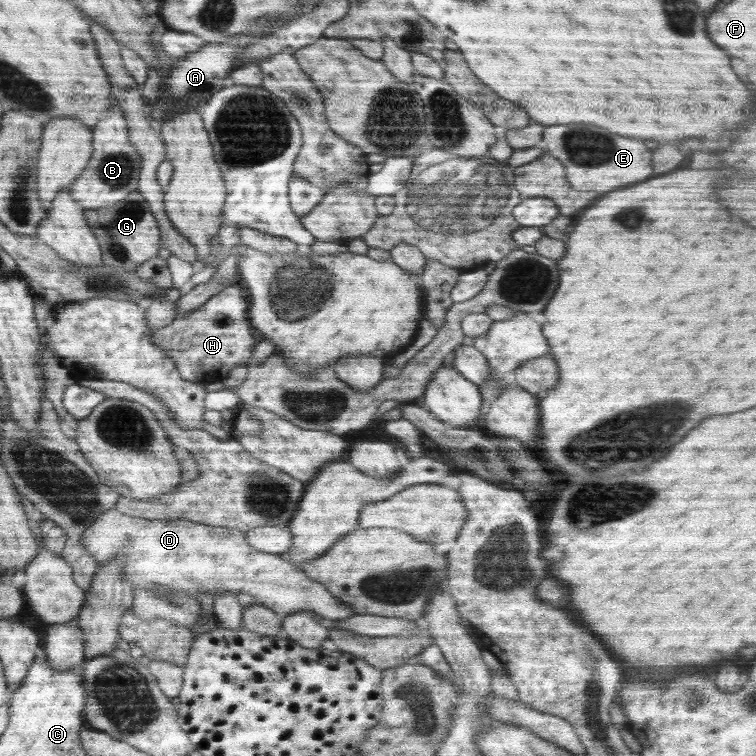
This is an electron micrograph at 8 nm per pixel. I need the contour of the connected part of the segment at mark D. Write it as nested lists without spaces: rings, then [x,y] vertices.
[[[110,508],[101,512],[101,515],[93,520],[93,523],[83,532],[83,545],[91,554],[92,558],[97,560],[100,565],[105,565],[108,560],[115,557],[120,551],[128,552],[126,564],[122,567],[123,577],[136,588],[142,587],[161,587],[174,586],[176,590],[182,590],[184,596],[196,600],[200,606],[200,592],[210,594],[210,598],[216,600],[218,596],[224,596],[224,593],[232,592],[238,595],[240,592],[248,593],[259,605],[266,606],[268,610],[276,614],[296,614],[296,612],[312,612],[320,616],[325,621],[346,619],[355,616],[354,610],[346,603],[340,604],[331,592],[319,582],[306,576],[306,573],[300,567],[294,566],[283,554],[272,554],[262,552],[252,548],[246,540],[246,535],[240,529],[213,527],[207,524],[195,523],[189,520],[150,520],[131,517],[115,508]]]

